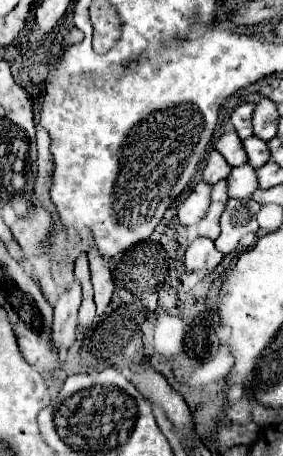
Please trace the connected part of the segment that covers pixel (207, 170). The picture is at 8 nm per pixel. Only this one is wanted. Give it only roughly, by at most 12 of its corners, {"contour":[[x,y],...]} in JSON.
{"contour":[[218,151],[202,171],[202,181],[216,185],[230,175],[230,165]]}

